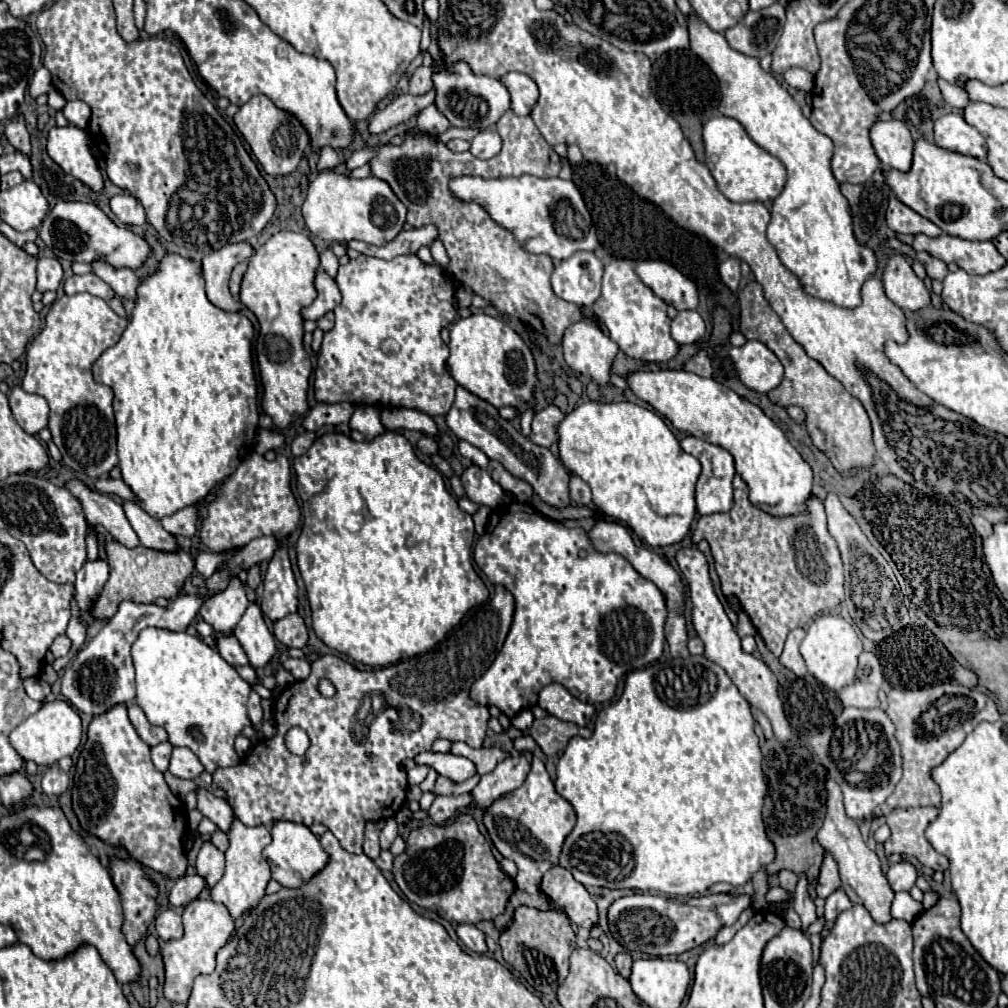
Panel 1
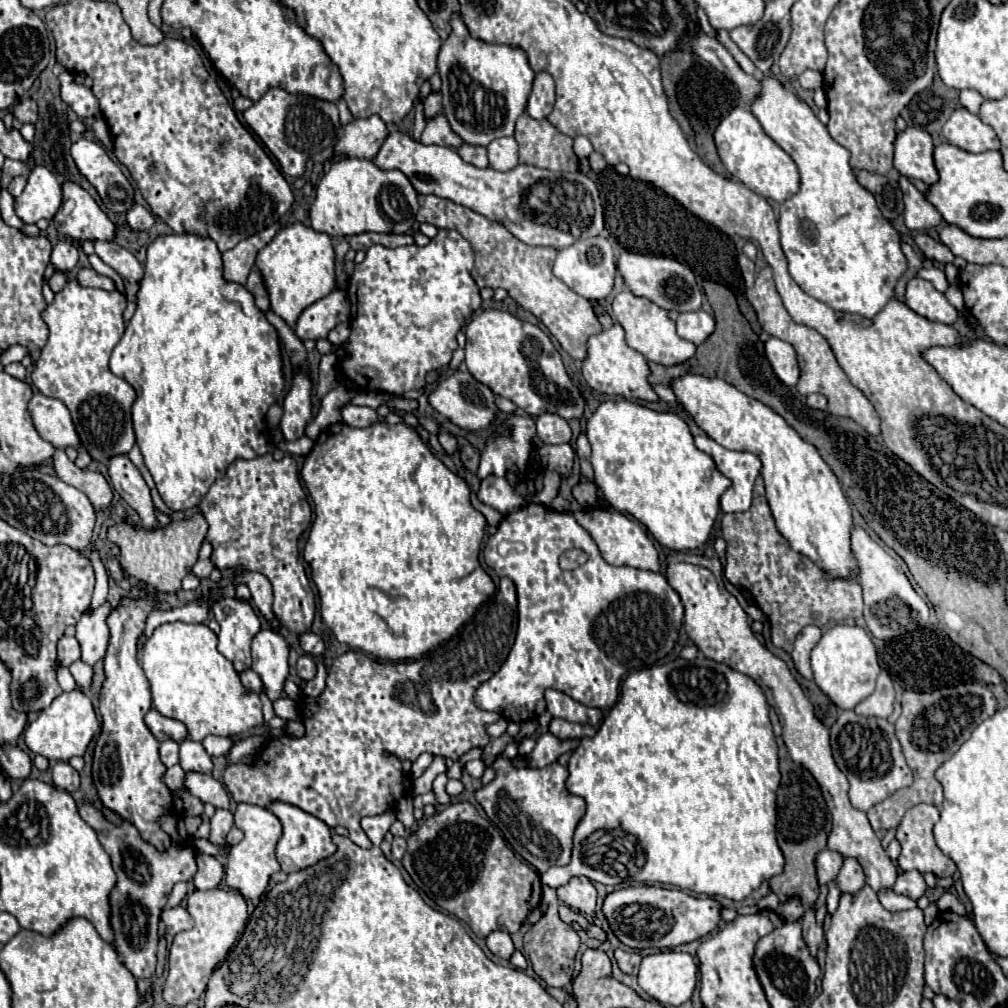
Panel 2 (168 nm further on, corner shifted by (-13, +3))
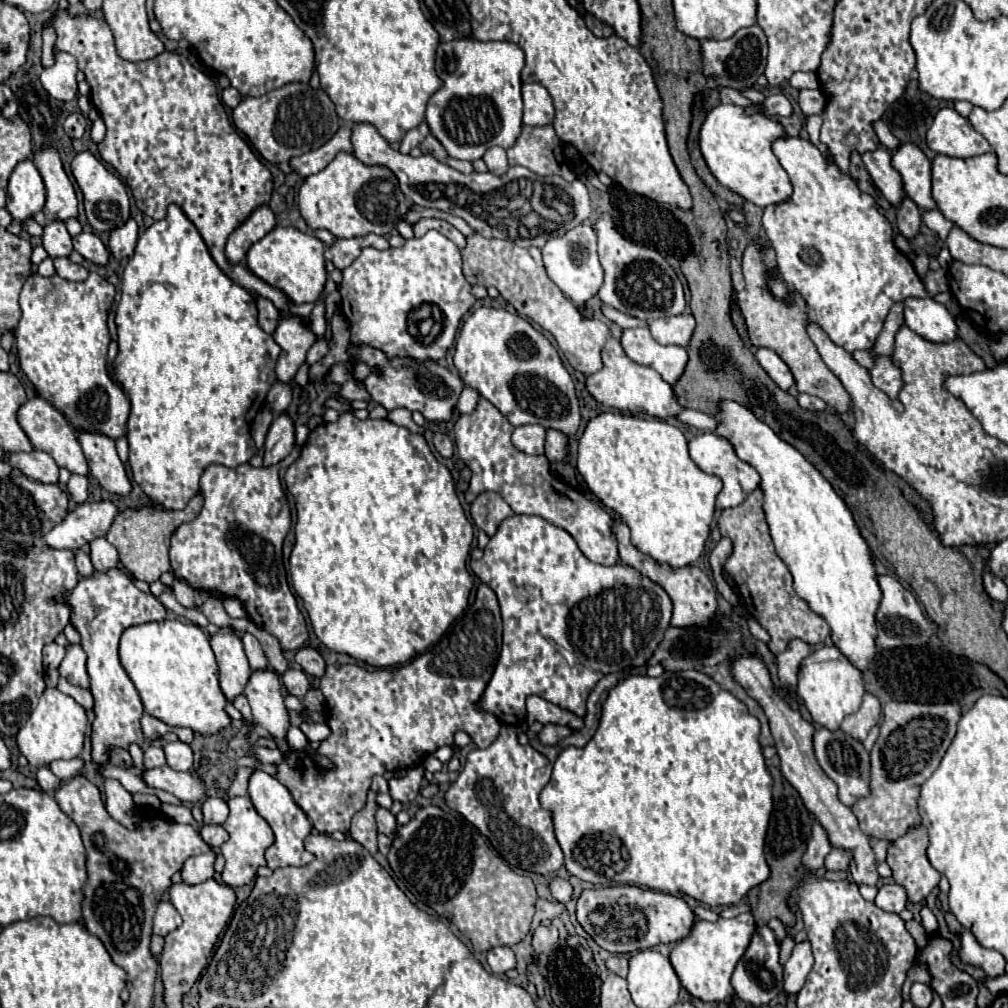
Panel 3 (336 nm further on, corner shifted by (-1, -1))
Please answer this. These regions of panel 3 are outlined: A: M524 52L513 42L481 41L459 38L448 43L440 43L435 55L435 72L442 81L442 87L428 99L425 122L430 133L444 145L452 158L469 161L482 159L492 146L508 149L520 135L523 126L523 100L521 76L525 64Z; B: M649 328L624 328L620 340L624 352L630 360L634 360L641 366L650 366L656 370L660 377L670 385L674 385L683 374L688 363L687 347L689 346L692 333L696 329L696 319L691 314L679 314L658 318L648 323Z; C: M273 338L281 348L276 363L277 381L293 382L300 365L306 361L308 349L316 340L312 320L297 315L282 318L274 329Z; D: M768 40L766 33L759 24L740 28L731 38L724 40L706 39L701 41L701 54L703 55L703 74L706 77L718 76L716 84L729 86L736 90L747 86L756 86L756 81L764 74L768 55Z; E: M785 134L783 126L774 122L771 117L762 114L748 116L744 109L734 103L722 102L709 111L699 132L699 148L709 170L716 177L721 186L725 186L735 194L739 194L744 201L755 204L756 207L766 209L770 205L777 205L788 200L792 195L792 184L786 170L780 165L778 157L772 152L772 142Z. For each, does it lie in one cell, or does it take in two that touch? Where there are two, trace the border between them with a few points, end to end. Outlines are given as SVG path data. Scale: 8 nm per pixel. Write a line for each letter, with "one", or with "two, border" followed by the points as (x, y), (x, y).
A: one
B: two, border (649, 328), (649, 332), (660, 343), (677, 344), (686, 348)
C: one
D: one
E: one

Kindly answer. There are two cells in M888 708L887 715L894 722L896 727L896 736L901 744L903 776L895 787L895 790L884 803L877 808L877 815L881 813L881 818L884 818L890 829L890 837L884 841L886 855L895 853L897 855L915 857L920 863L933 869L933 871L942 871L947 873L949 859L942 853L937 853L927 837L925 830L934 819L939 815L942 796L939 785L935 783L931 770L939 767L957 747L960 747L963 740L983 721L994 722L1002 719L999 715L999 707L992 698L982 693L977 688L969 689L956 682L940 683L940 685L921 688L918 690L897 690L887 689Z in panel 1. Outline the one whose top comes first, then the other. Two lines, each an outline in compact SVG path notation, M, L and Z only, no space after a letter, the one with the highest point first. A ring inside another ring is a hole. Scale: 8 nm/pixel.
M956 682L918 690L887 689L887 715L894 722L896 736L901 744L903 776L895 790L877 808L877 815L885 818L893 809L920 806L940 808L942 796L931 770L939 767L963 740L983 721L994 722L1002 719L999 707L992 698L977 688L969 689Z
M935 806L906 807L887 814L884 823L890 829L890 837L884 841L886 855L911 855L933 871L947 873L949 859L937 853L925 837L925 830L939 815L939 810Z

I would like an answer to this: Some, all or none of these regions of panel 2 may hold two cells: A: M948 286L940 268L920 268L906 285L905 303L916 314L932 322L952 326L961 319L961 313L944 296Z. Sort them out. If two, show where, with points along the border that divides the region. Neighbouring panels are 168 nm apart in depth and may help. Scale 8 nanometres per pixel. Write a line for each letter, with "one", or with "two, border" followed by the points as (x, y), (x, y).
A: two, border (914, 276), (927, 279), (943, 293)

